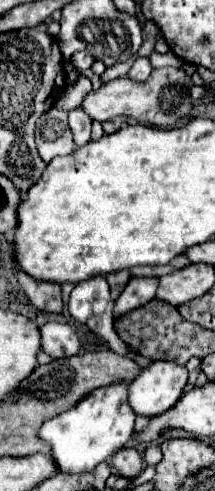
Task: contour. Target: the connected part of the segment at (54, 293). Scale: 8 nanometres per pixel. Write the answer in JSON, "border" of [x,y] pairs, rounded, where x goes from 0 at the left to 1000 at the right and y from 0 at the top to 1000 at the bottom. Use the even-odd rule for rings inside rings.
{"border":[[[116,554],[79,558],[98,591],[126,599],[135,615],[200,635],[247,635],[274,640],[293,631],[293,611],[284,611],[284,582],[274,578],[181,578],[172,570],[144,570]]]}

